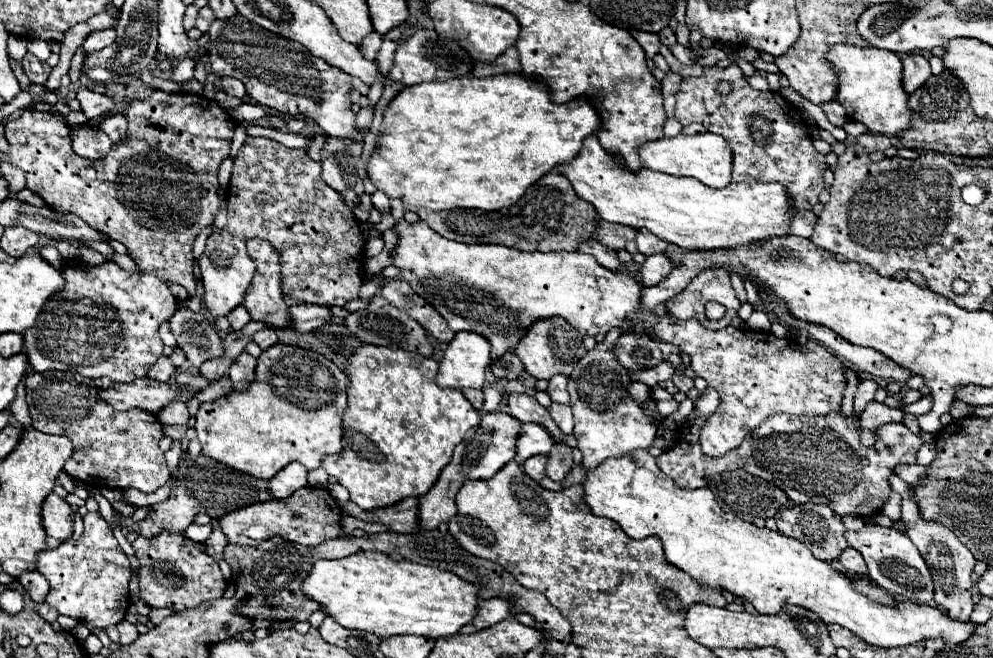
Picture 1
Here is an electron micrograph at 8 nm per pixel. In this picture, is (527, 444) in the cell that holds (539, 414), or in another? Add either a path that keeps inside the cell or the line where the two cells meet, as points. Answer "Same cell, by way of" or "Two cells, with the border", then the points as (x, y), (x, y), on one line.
Two cells, with the border (523, 423), (538, 423), (539, 425), (546, 426), (546, 428), (550, 431), (550, 434), (552, 434), (557, 443)

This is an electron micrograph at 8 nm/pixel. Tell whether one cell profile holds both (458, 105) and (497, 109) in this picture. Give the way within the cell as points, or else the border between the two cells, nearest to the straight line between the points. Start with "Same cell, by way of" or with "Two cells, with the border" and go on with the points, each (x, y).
Same cell, by way of (477, 104)

